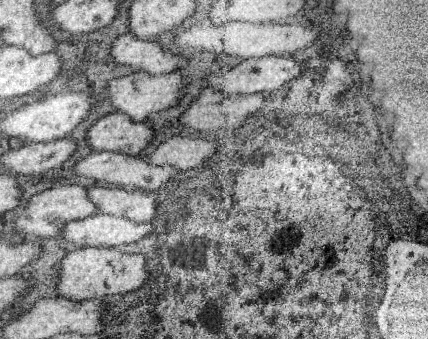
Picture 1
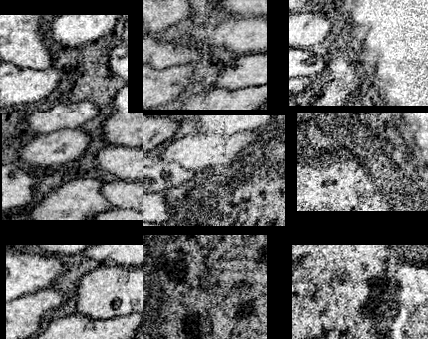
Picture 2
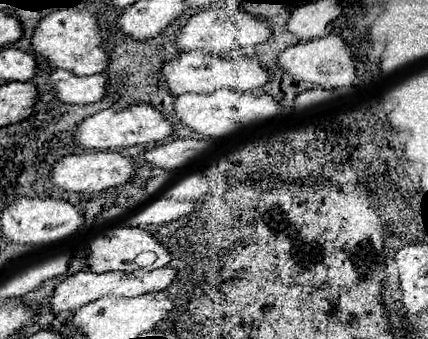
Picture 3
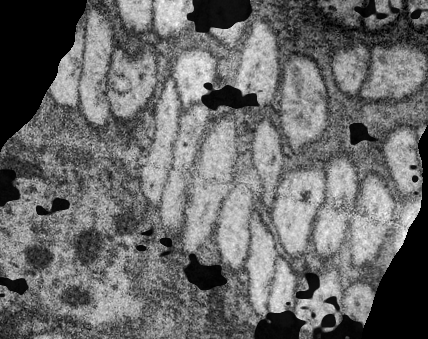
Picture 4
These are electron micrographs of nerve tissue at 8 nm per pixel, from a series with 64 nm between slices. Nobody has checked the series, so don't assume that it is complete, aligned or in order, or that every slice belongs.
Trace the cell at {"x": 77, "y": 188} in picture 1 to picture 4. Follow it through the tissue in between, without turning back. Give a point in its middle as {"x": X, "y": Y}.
{"x": 194, "y": 72}

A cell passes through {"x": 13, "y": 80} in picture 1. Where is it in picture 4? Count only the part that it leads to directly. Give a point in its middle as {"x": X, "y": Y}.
{"x": 348, "y": 67}

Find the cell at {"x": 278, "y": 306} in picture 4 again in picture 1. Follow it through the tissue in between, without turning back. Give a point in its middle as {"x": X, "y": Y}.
{"x": 262, "y": 75}

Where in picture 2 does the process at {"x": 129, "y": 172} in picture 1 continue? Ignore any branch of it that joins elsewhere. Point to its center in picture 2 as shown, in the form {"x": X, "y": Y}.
{"x": 148, "y": 173}

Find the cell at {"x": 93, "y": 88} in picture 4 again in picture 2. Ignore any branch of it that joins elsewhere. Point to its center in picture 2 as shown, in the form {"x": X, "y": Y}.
{"x": 70, "y": 334}

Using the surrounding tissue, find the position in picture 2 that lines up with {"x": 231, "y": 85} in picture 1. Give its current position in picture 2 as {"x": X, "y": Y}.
{"x": 212, "y": 82}

